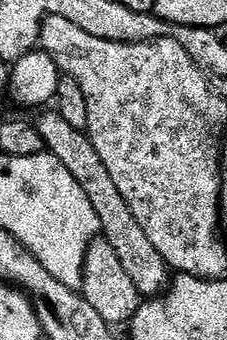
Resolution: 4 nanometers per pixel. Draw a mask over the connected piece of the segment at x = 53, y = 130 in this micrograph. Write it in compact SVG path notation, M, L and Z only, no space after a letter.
M56 110L41 115L39 120L36 120L35 127L40 136L45 139L48 153L58 155L67 171L87 194L93 210L99 216L112 253L120 259L122 270L131 278L139 294L145 298L160 295L168 287L171 278L168 264L155 250L155 246L151 244L151 240L143 233L142 227L131 214L130 208L119 194L106 167L103 166L98 152L90 143L88 135L73 128Z

